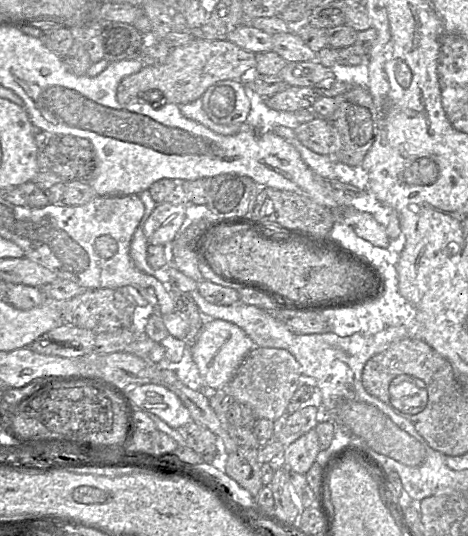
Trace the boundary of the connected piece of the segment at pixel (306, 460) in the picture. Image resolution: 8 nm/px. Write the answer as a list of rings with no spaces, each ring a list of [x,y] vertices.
[[[314,428],[284,448],[280,463],[288,470],[306,474],[319,455],[320,444]]]

